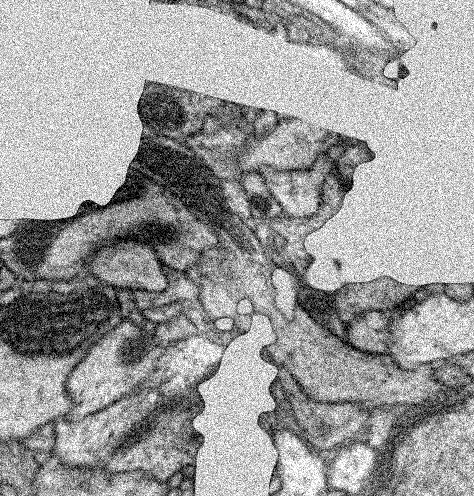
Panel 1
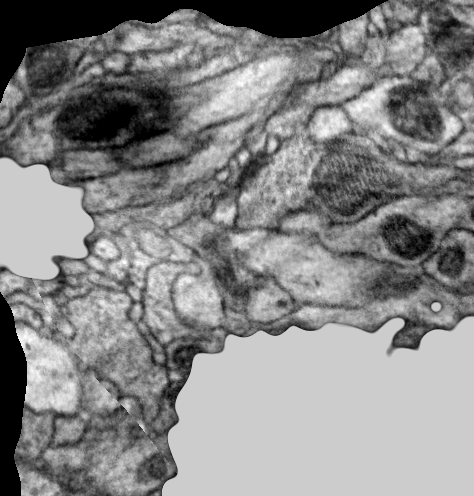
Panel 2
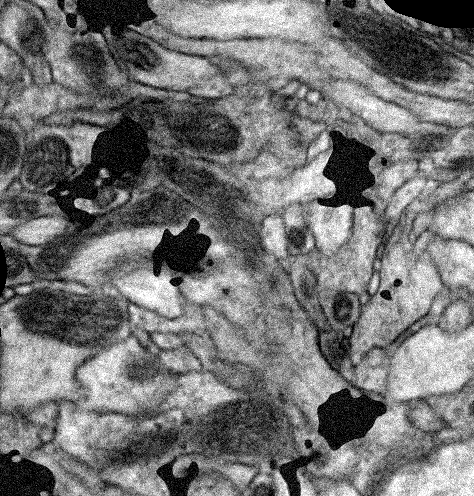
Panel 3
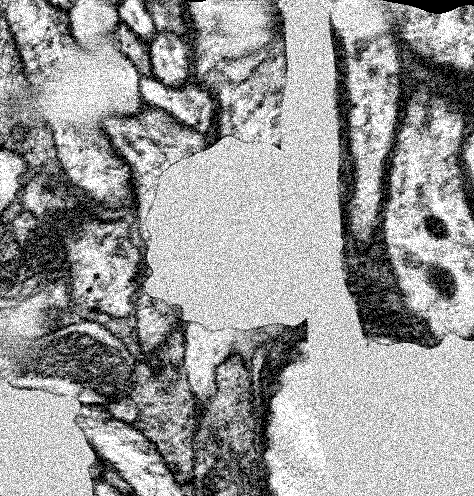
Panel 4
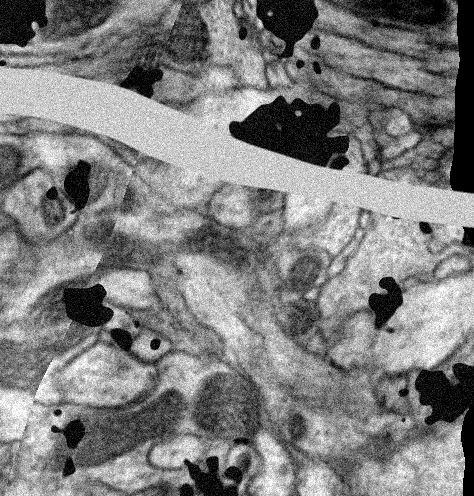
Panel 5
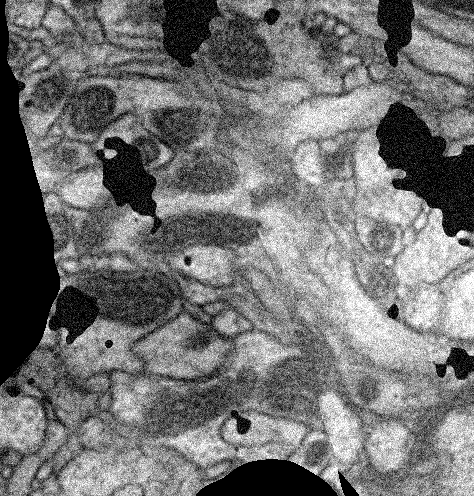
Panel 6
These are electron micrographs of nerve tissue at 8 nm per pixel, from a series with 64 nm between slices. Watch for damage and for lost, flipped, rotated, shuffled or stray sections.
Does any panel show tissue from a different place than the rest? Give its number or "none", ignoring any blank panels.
4

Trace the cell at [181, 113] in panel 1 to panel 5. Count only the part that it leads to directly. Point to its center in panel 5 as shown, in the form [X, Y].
[186, 34]

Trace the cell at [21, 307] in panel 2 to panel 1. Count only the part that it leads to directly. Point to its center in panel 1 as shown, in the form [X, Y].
[460, 288]

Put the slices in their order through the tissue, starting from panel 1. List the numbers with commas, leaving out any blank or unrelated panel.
1, 3, 6, 5, 2

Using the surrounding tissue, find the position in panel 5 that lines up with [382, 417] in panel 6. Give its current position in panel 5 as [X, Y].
[307, 453]

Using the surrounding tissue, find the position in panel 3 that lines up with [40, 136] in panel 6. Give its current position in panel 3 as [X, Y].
[0, 190]

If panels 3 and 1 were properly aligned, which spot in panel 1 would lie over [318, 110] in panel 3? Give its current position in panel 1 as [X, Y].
[267, 1]

